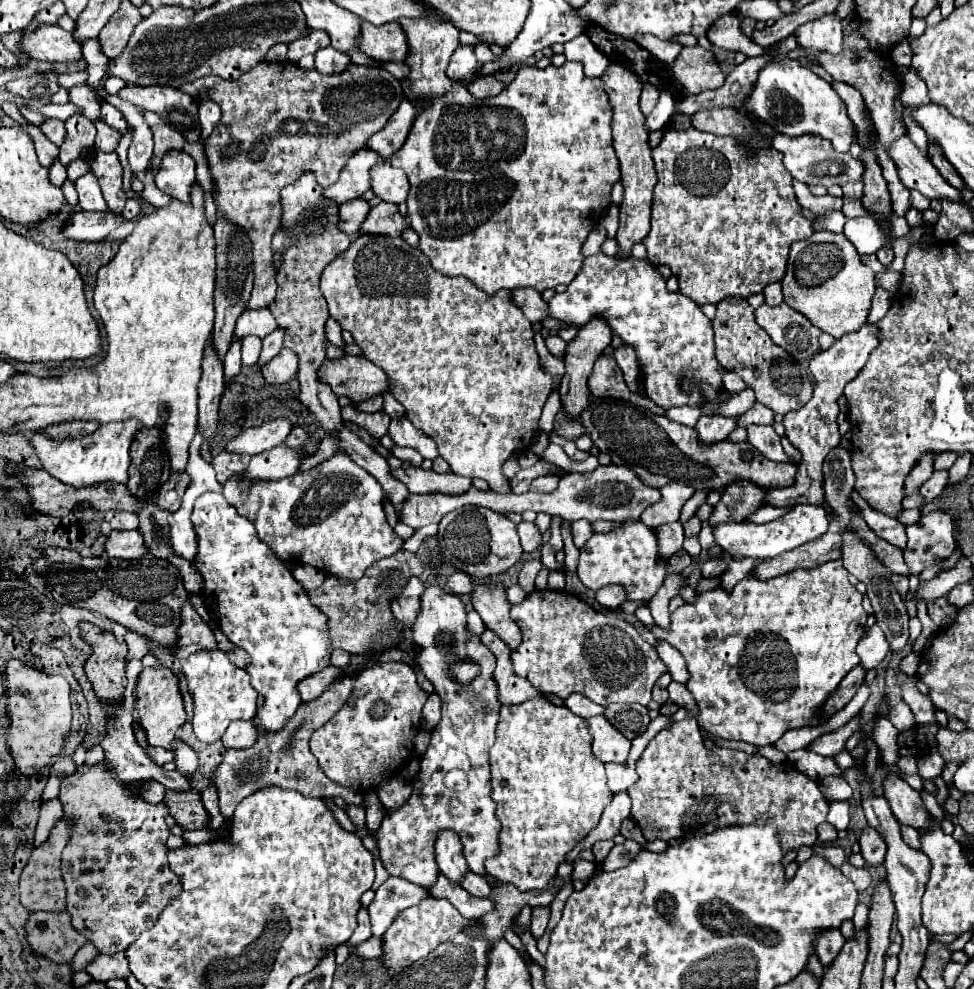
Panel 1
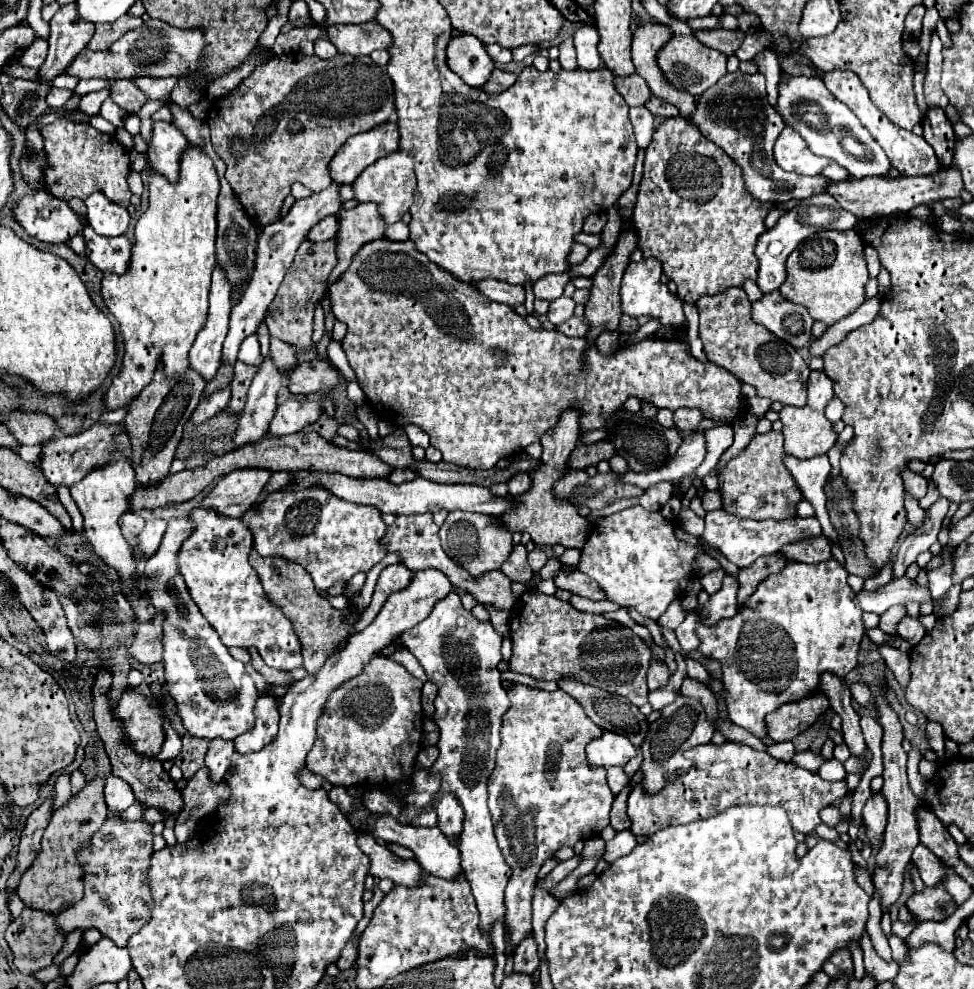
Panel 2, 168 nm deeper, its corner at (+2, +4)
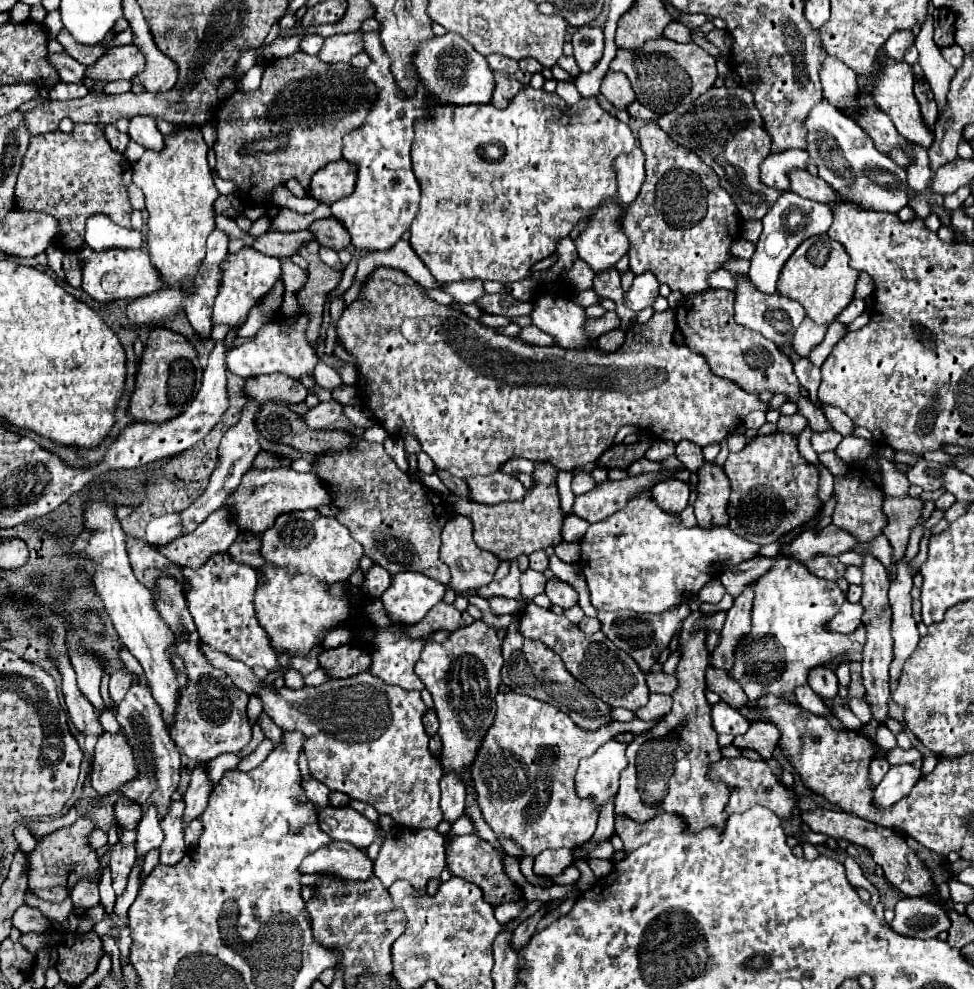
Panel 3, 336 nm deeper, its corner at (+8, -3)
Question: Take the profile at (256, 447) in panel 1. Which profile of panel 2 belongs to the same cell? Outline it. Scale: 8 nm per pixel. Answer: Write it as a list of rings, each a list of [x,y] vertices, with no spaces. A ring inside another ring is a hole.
[[[288,400],[278,406],[266,436],[286,436],[304,430],[320,416],[320,404],[308,400]]]

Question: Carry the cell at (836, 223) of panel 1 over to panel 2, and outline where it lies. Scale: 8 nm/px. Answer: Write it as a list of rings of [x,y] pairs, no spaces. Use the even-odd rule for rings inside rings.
[[[814,194],[812,198],[806,198],[800,202],[798,208],[786,212],[774,228],[766,230],[760,236],[760,242],[756,246],[756,256],[760,262],[760,270],[758,270],[758,286],[764,294],[770,294],[774,290],[778,290],[782,286],[782,282],[786,280],[786,268],[784,262],[788,258],[788,254],[802,242],[806,240],[810,234],[816,234],[820,230],[850,230],[854,228],[854,224],[858,222],[858,218],[854,214],[848,214],[848,210],[844,210],[836,198],[832,198],[830,194]]]

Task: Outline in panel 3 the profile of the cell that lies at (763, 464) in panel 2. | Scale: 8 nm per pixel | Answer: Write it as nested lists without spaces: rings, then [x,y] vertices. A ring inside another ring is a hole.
[[[788,433],[754,437],[740,453],[730,453],[724,471],[732,483],[730,495],[730,529],[756,545],[768,545],[782,535],[796,531],[812,521],[822,503],[818,499],[818,469],[798,453],[798,439]],[[748,503],[748,509],[744,509]]]

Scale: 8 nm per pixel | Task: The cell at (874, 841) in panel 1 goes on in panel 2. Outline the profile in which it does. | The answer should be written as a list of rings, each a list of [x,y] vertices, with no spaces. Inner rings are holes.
[[[882,794],[872,796],[864,806],[864,812],[862,812],[864,832],[872,846],[880,846],[880,842],[882,842],[882,834],[886,828],[886,814],[888,814],[888,808],[886,808]]]

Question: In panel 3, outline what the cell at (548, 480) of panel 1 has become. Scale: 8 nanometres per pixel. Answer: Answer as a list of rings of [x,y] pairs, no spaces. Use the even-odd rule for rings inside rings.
[[[492,473],[492,475],[480,475],[466,479],[466,485],[470,489],[470,497],[476,503],[484,505],[496,505],[504,501],[522,501],[526,495],[524,485],[506,473]]]

